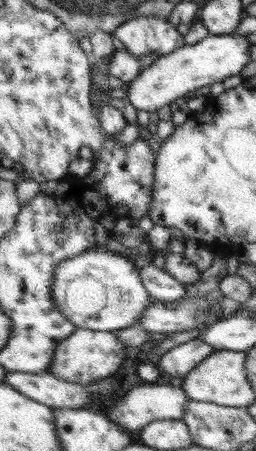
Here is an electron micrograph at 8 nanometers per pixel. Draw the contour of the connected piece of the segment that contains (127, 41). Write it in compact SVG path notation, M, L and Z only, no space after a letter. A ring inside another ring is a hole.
M157 17L129 19L113 33L125 50L135 59L143 54L157 52L166 55L184 46L184 36L167 19Z

